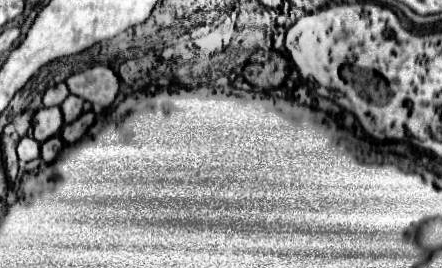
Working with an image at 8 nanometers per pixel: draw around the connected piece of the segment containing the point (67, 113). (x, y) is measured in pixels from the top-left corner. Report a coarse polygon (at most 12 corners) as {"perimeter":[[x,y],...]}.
{"perimeter":[[77,95],[61,103],[65,125],[81,115],[83,103]]}

